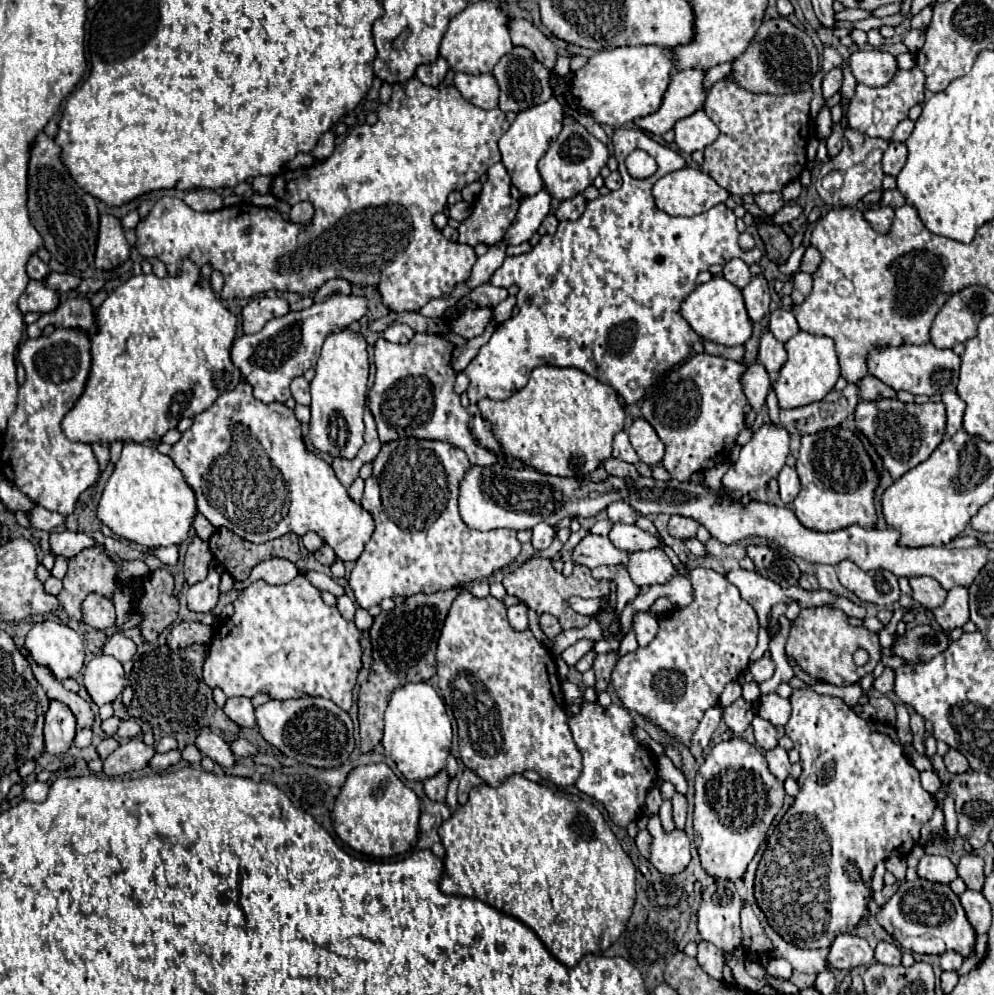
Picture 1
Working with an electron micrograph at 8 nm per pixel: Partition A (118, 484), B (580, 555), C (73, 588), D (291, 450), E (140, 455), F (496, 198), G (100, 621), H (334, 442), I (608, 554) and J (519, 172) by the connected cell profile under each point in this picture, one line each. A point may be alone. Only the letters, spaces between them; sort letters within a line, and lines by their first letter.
A E
B I
C
D
F
G
H
J

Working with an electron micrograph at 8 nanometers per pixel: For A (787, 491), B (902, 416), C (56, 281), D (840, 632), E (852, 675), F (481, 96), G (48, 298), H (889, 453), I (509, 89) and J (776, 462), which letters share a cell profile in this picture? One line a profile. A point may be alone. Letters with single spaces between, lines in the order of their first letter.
A
B H
C
D E
F
G
I
J

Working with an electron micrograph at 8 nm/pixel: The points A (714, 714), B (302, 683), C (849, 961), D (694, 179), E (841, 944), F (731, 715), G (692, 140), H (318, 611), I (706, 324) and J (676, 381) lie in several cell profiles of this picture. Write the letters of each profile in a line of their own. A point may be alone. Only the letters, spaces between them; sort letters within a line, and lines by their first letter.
A
B H
C E
D
F
G
I
J

